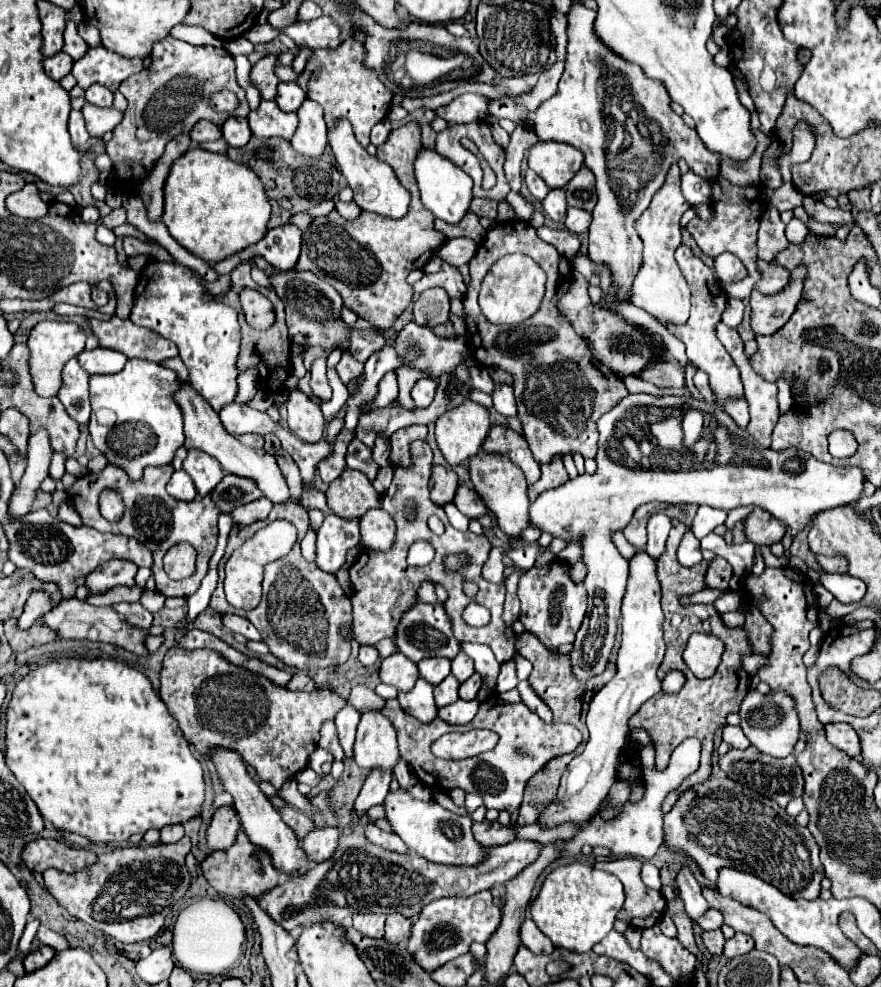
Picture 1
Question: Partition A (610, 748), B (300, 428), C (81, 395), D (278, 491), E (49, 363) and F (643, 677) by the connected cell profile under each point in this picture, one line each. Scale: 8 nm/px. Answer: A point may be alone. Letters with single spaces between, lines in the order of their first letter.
A F
B
C
D
E

